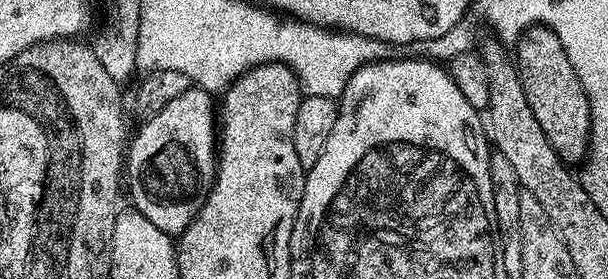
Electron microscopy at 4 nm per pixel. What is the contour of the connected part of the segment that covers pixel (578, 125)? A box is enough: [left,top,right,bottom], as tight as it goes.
[516,25,591,165]

